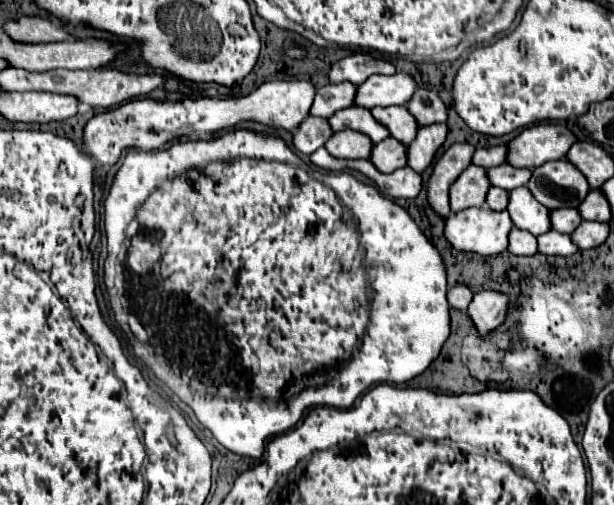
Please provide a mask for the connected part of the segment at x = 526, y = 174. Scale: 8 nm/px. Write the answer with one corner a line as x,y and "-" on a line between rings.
509,163
493,167
487,173
489,173
491,185
507,189
507,191
513,191
513,189
517,189
521,185
527,185
527,181
531,179
531,171
523,171
523,169
511,167

